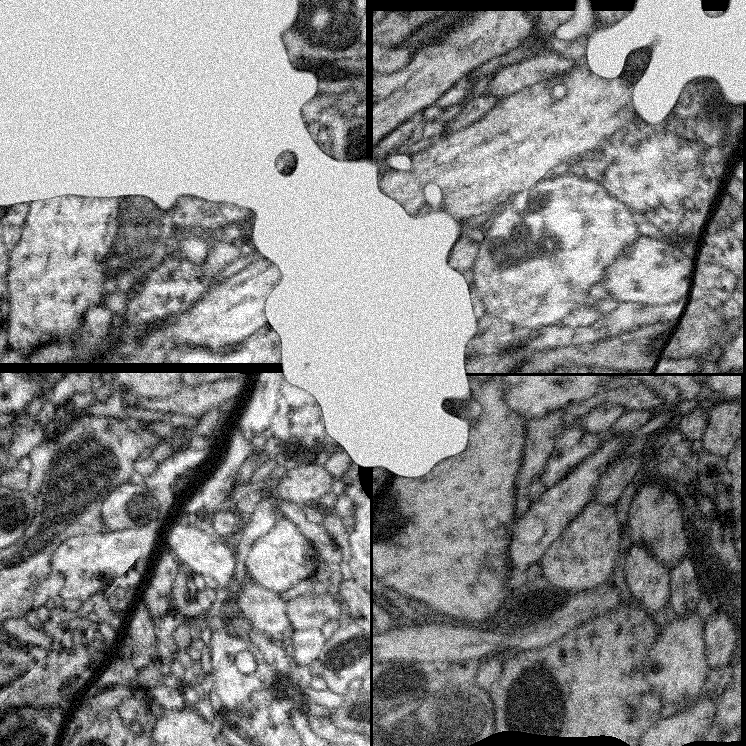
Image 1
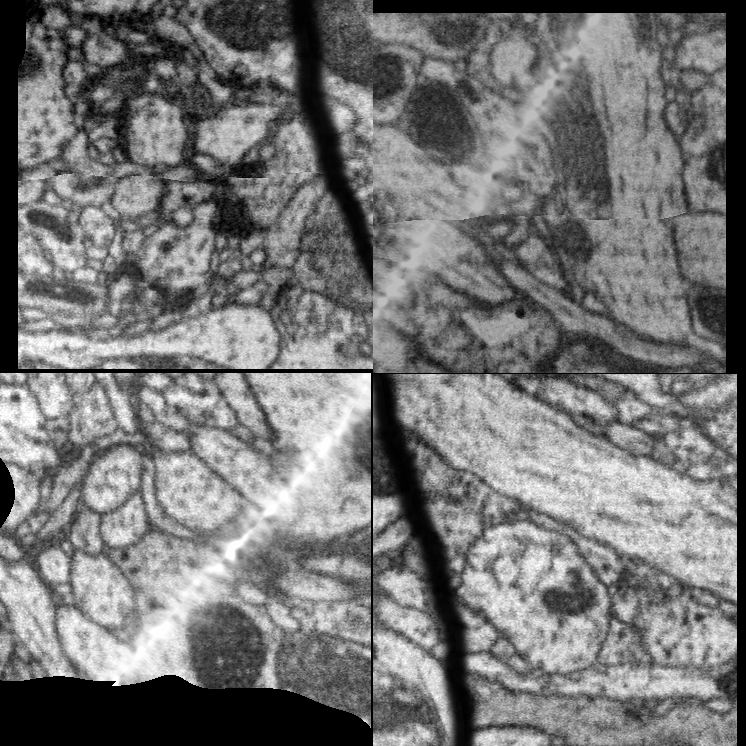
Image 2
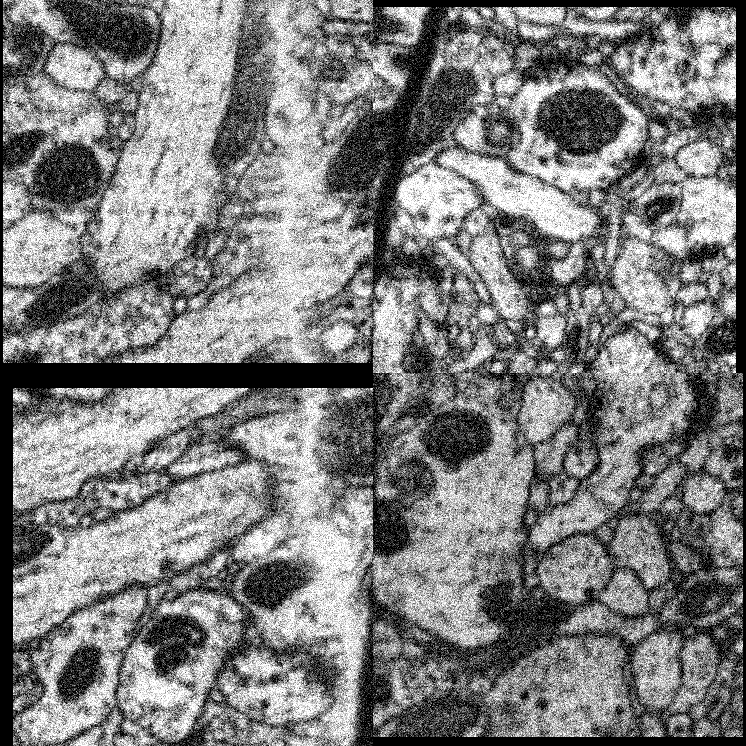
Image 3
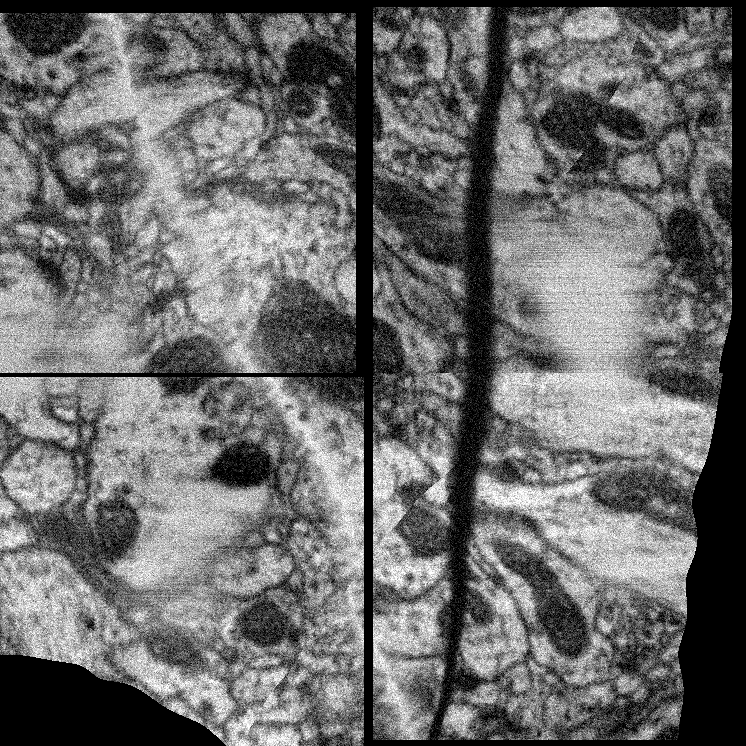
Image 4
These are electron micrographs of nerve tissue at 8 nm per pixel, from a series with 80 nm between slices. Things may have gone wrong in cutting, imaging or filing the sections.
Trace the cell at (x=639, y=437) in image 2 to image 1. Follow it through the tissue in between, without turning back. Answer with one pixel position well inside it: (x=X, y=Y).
(x=480, y=107)

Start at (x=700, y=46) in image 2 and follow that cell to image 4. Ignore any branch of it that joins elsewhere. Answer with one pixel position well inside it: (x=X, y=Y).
(x=593, y=21)

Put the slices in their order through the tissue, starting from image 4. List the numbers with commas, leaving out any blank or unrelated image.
4, 3, 1, 2

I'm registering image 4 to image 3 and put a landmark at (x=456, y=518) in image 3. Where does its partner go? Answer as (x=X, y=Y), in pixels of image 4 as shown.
(x=176, y=439)

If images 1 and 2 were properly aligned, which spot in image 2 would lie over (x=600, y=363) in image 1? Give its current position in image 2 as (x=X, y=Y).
(x=502, y=719)

